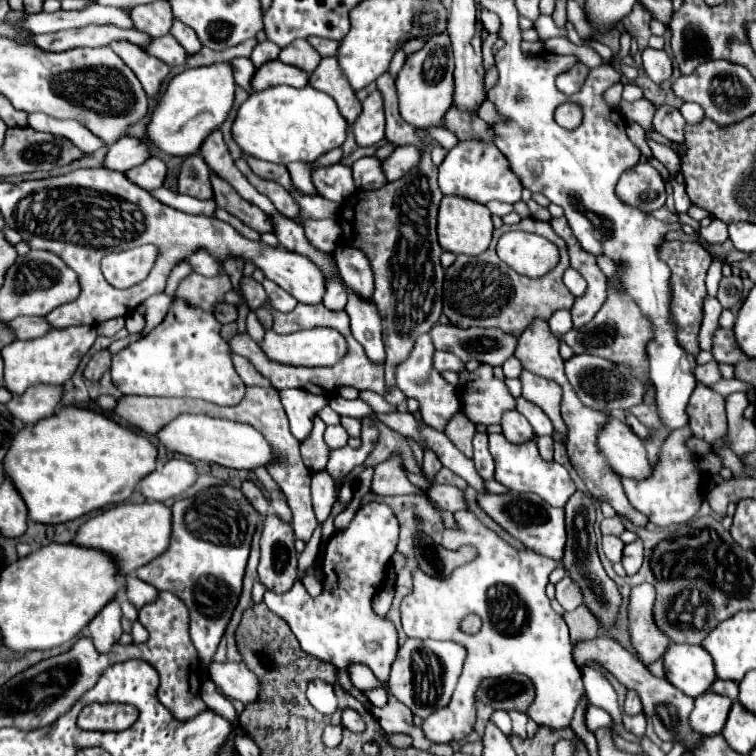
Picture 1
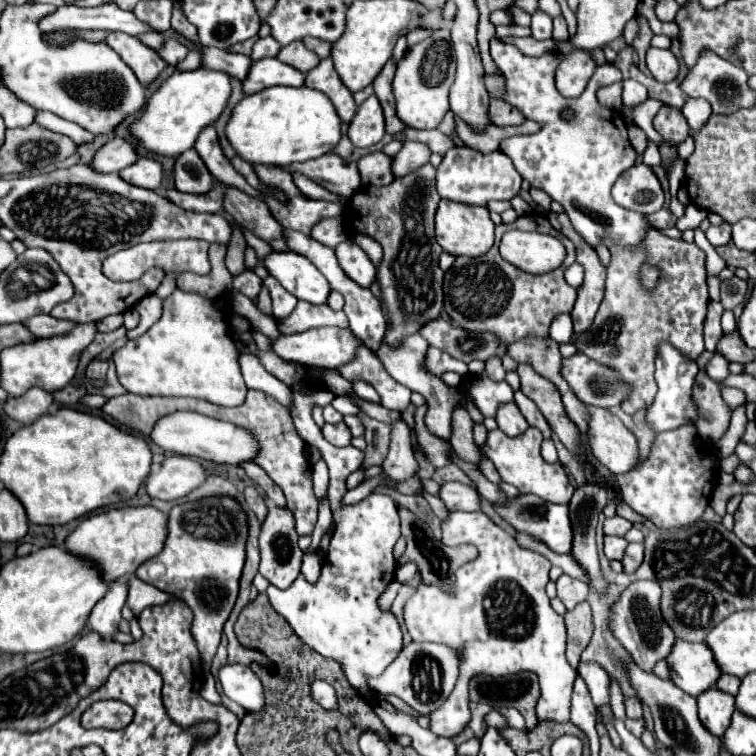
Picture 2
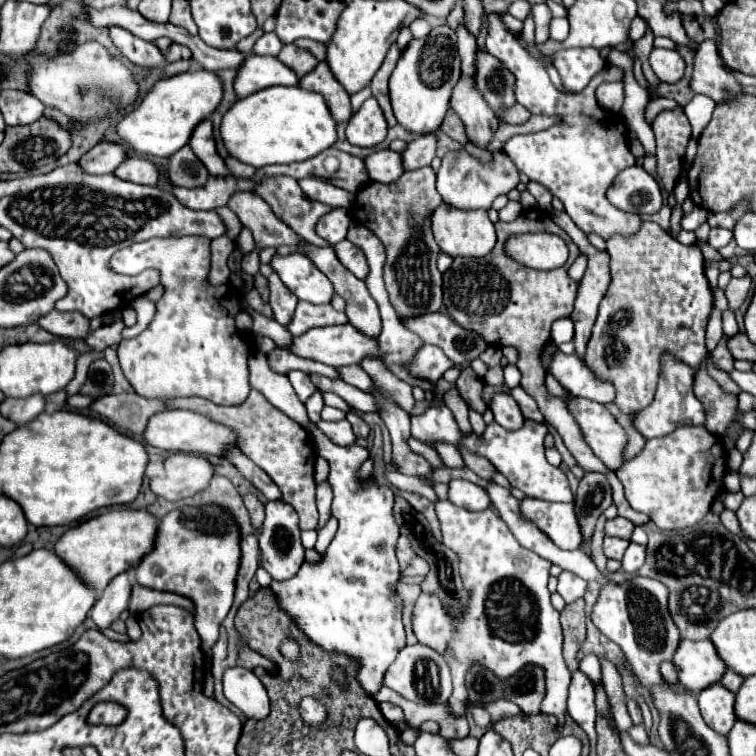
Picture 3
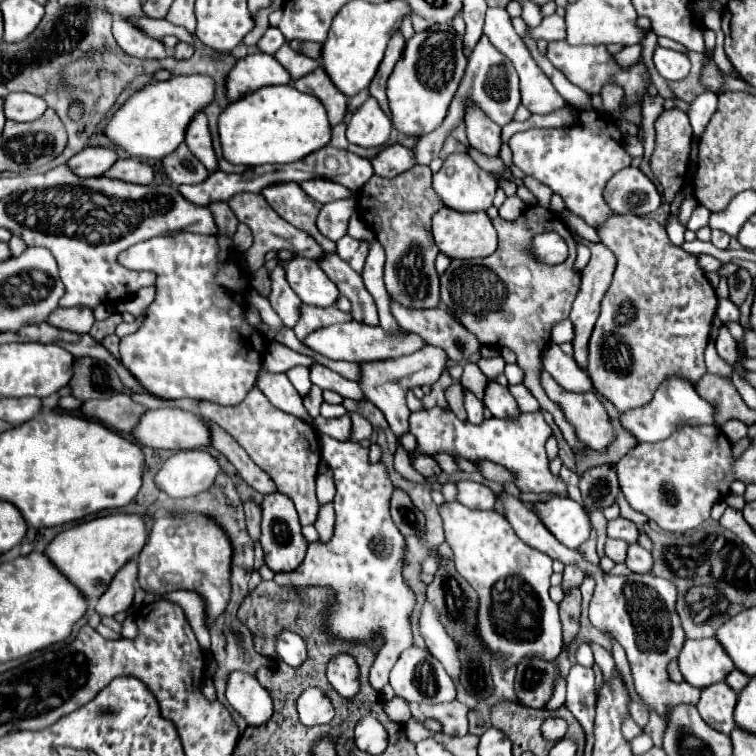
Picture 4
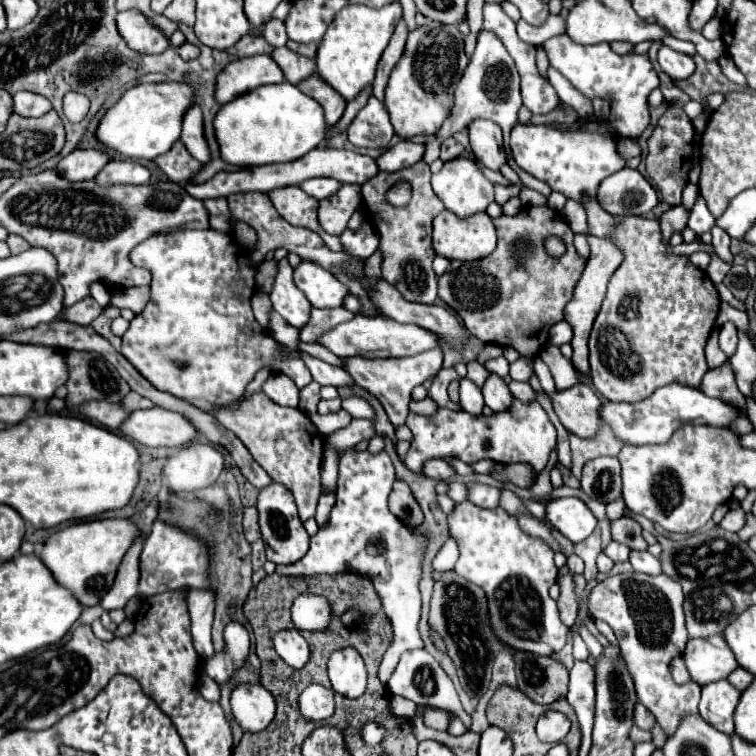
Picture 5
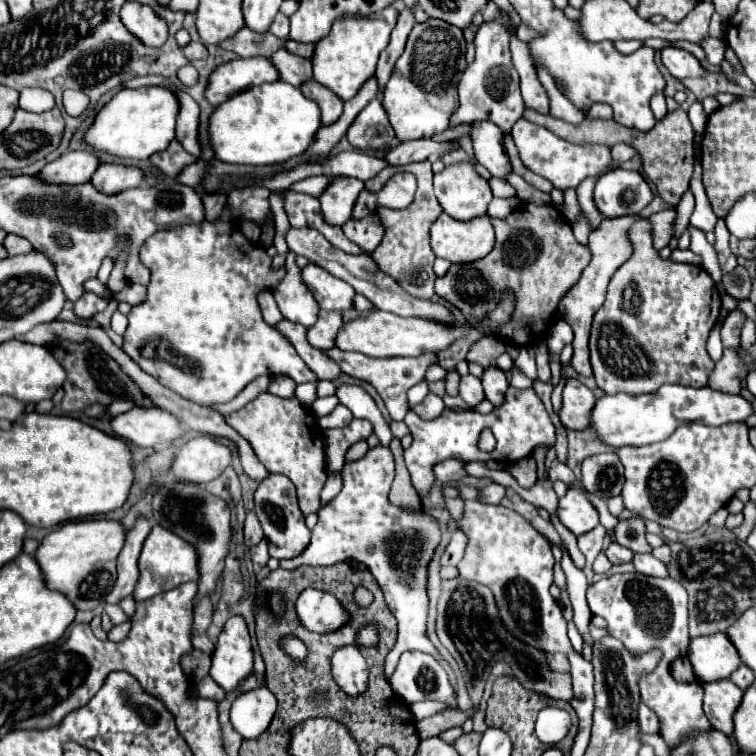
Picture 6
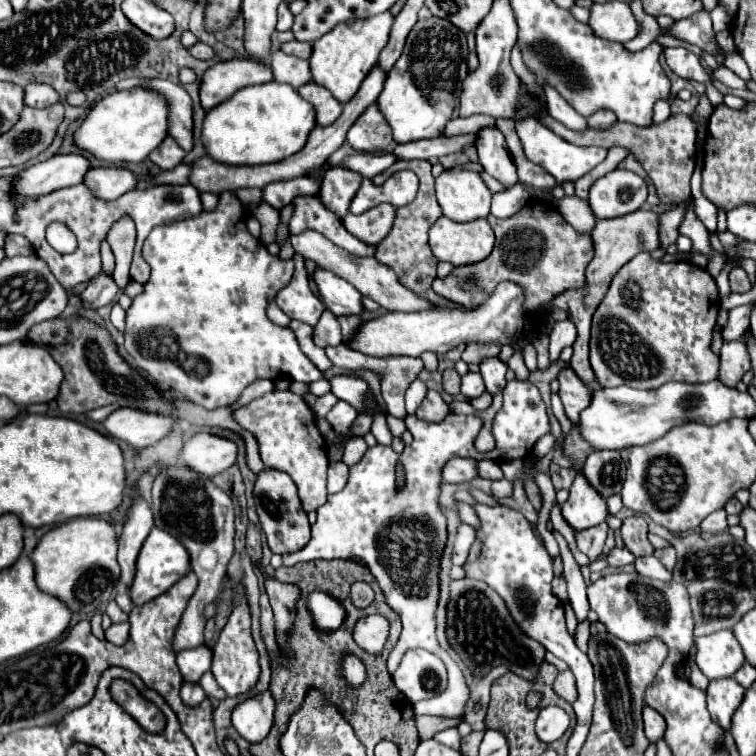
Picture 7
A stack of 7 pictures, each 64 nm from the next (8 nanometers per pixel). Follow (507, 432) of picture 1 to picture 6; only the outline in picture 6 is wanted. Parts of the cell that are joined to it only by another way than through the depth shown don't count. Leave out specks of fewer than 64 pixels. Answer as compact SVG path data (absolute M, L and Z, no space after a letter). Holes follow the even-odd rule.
M488 366L482 374L482 384L484 384L484 394L486 398L494 404L500 406L504 400L504 392L508 388L506 374L498 366Z

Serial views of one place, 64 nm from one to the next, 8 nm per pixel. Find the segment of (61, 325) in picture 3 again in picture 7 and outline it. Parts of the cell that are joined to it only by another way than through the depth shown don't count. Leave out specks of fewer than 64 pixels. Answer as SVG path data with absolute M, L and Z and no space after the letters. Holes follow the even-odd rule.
M100 272L98 276L94 276L88 282L88 288L80 294L80 298L82 298L84 306L88 306L88 308L100 308L100 306L112 304L112 300L116 298L118 290L120 288L116 286L112 274Z

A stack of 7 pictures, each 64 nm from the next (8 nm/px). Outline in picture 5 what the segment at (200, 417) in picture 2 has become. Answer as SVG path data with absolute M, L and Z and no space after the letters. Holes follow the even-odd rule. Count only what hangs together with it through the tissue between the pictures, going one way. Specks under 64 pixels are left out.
M158 406L134 410L120 424L120 432L144 446L180 446L192 442L196 428L182 416Z

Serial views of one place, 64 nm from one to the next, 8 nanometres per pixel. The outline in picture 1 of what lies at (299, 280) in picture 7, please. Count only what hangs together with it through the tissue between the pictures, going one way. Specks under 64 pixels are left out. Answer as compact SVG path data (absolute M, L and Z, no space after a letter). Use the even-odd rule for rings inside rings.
M264 280L262 282L262 286L264 286L264 290L266 290L266 294L268 294L268 300L270 300L270 304L272 304L272 308L274 310L278 310L278 312L292 312L294 310L294 306L298 304L290 294L286 294L280 286L276 286L276 282L272 282L272 280Z

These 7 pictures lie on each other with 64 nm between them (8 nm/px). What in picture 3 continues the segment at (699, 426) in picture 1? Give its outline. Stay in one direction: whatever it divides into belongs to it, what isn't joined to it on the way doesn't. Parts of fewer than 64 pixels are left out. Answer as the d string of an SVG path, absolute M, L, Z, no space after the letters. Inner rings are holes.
M702 368L694 378L694 394L706 408L704 426L716 436L722 436L726 426L740 416L738 396L726 394L720 384L712 376L708 376L706 368Z

